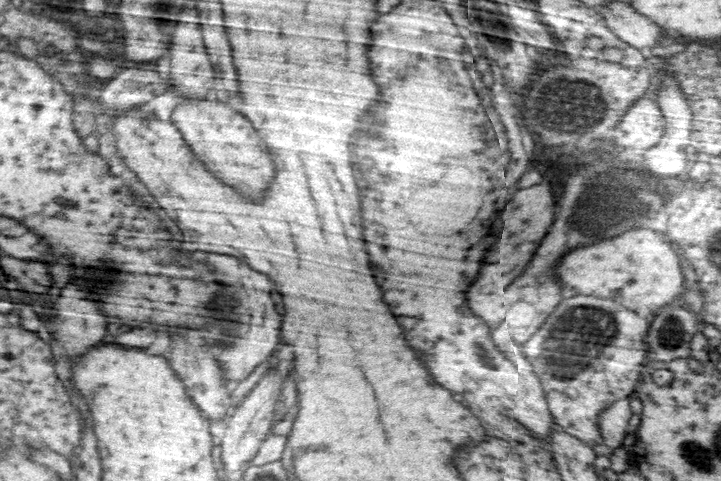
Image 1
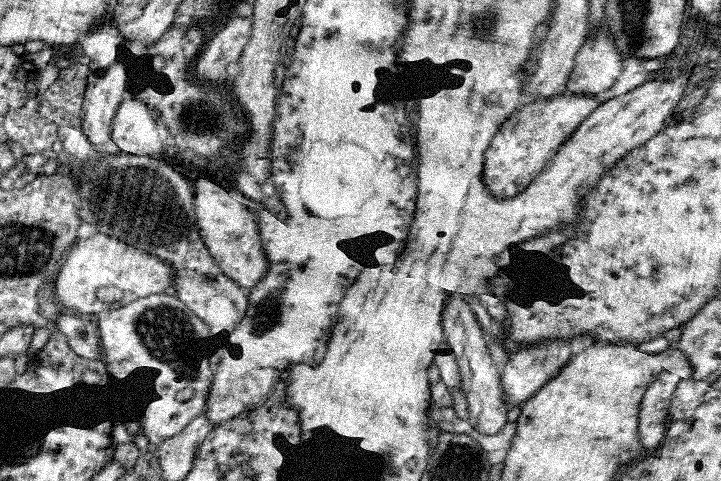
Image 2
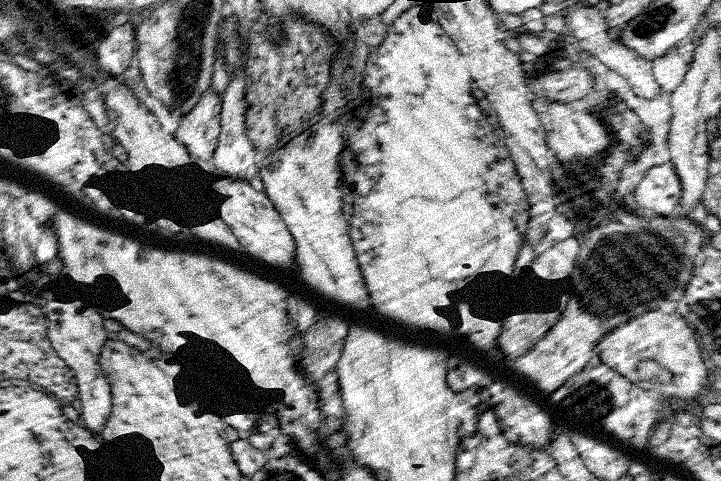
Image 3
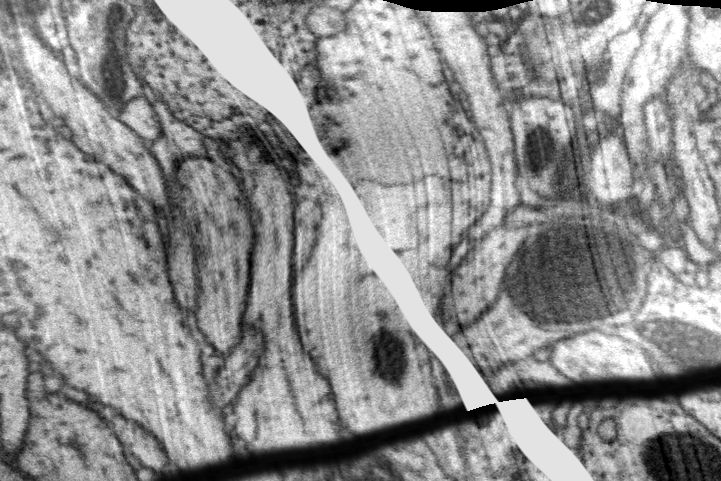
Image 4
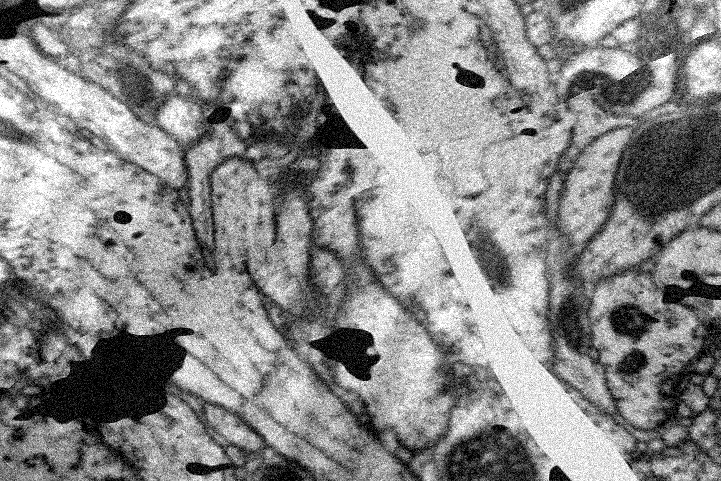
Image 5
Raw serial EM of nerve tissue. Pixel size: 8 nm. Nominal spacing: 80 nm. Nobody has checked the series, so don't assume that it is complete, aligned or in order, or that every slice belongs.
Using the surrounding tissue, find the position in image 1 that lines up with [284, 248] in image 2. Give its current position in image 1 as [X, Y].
[462, 278]

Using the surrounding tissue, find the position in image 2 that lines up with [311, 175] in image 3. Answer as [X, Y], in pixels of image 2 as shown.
[453, 110]

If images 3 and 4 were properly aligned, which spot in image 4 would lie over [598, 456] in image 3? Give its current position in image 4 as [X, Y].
[486, 465]

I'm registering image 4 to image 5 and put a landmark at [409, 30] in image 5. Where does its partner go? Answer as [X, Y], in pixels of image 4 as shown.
[365, 63]

